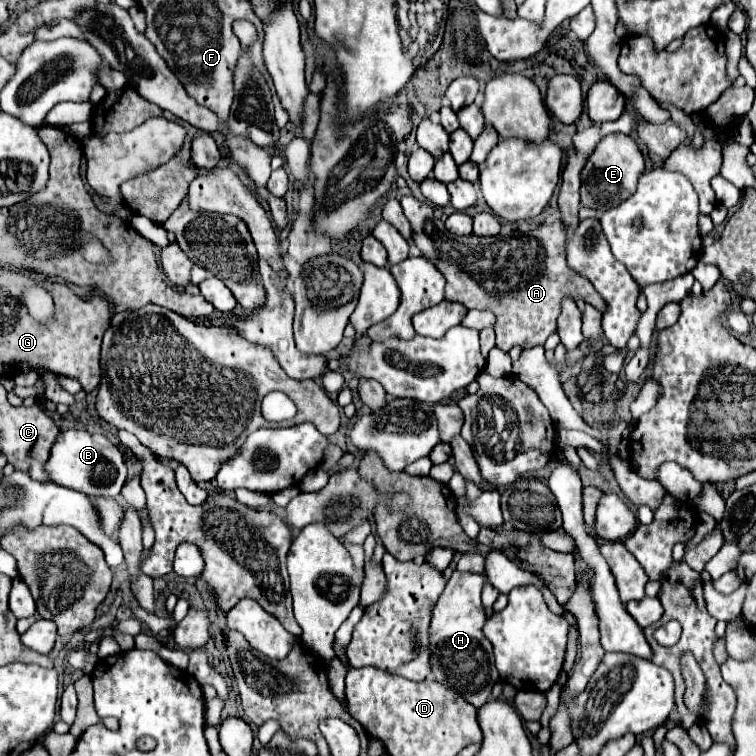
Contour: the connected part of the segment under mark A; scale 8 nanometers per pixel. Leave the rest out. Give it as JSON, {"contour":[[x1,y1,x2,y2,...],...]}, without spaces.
{"contour":[[412,195,402,197,402,209,412,225,412,239,414,245,422,251,422,257,426,257,430,263,436,265,436,269,446,277,446,299,462,303,468,309,486,309,496,315,496,347,502,351,510,351,512,347,530,349,536,345,544,345,544,341,556,333,556,319,562,309,562,299,582,299,590,305,594,305,598,311,602,311,602,297,590,287,588,279,582,279,582,275,574,275,566,267,566,227,560,219,556,219,550,225,538,225,530,229,528,233,518,231,514,223,502,223,500,235,494,237,454,237,446,231,444,223,434,219,434,209,428,203,422,203,414,199]]}

